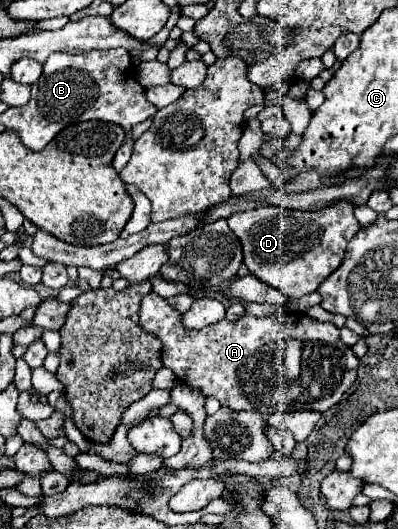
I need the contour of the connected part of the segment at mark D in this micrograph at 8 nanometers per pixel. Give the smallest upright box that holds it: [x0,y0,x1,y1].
[228,201,360,299]

